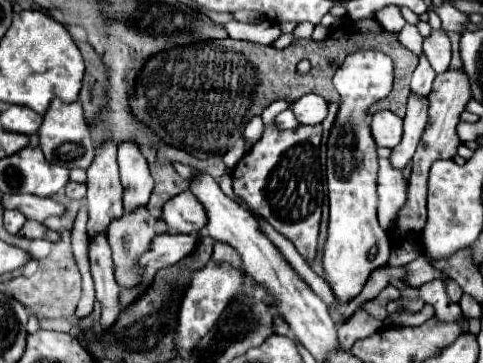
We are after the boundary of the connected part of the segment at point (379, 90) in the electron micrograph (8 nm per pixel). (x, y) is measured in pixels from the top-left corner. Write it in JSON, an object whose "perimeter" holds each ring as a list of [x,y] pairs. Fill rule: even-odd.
{"perimeter":[[[360,50],[350,54],[344,64],[334,74],[334,88],[340,94],[340,108],[334,120],[334,126],[328,136],[328,158],[326,158],[326,176],[328,176],[328,200],[330,200],[330,224],[328,224],[328,242],[324,246],[324,278],[332,286],[340,304],[358,296],[374,272],[390,258],[390,240],[388,232],[378,226],[376,208],[378,208],[378,154],[376,142],[372,140],[368,124],[368,108],[386,98],[392,90],[392,60],[390,56],[374,50]]]}

